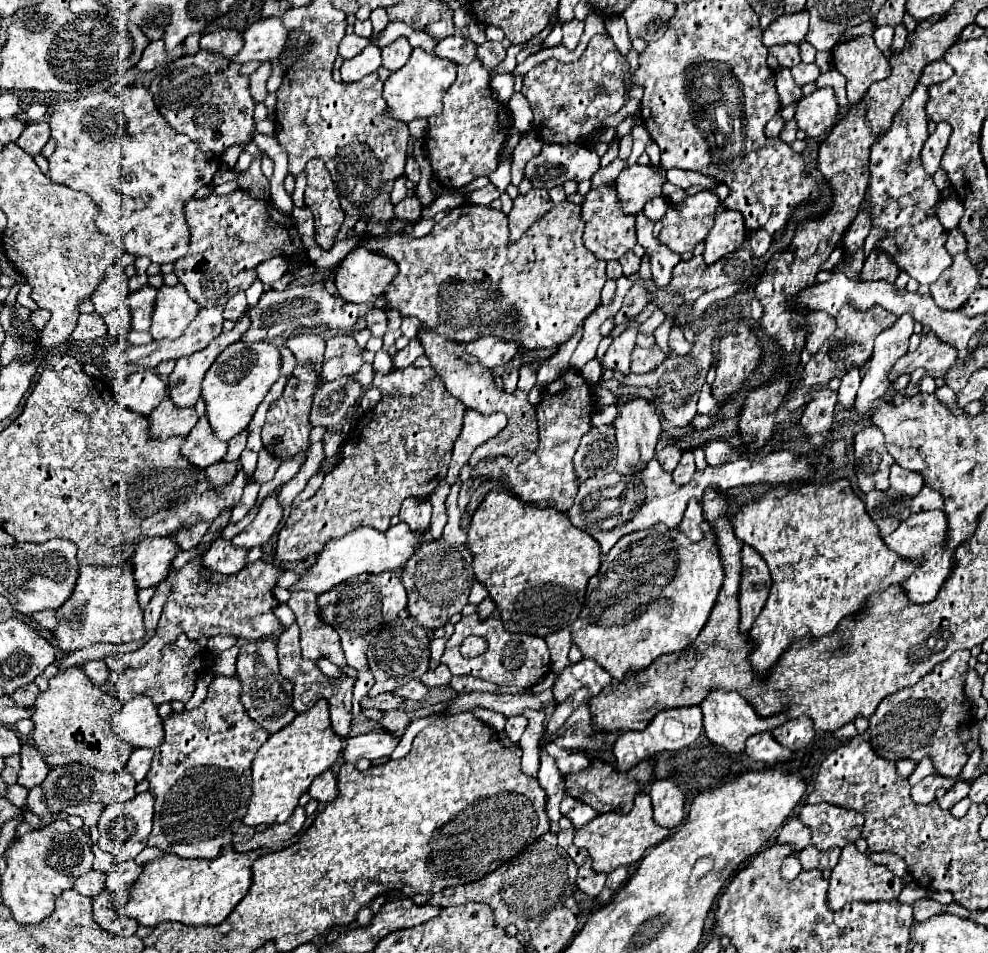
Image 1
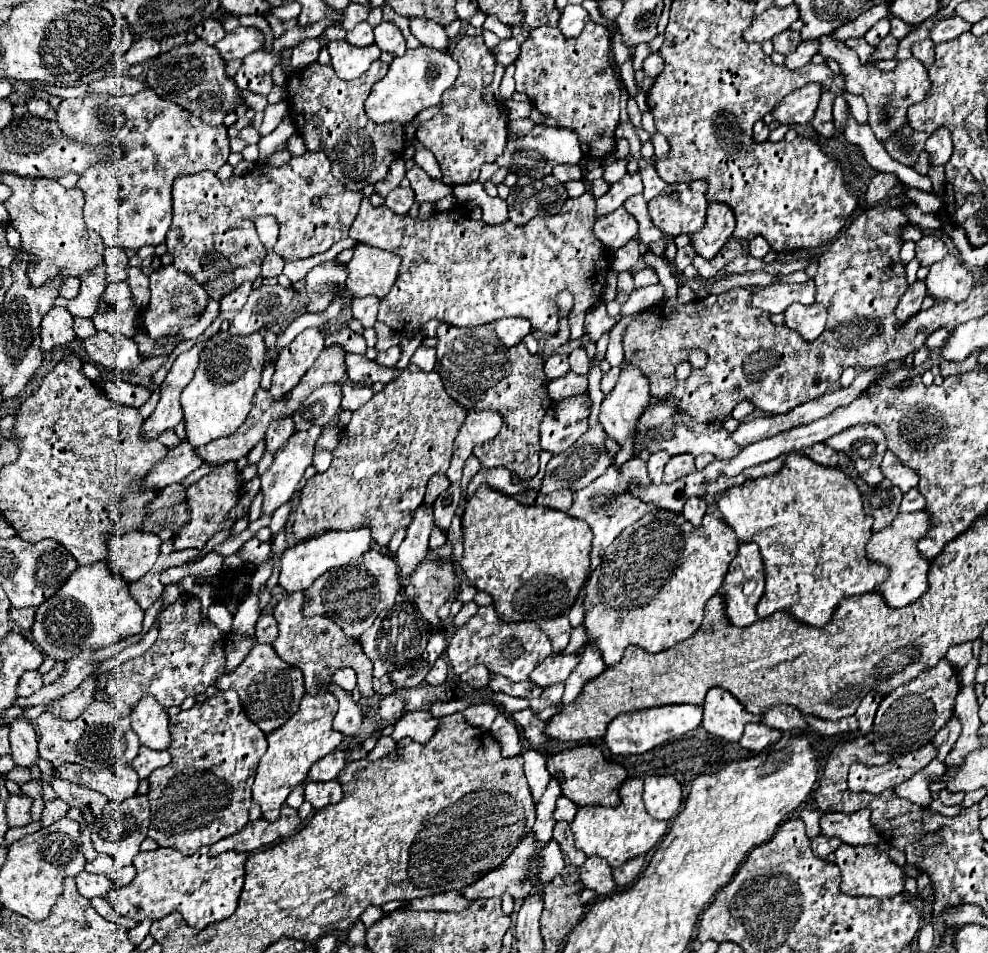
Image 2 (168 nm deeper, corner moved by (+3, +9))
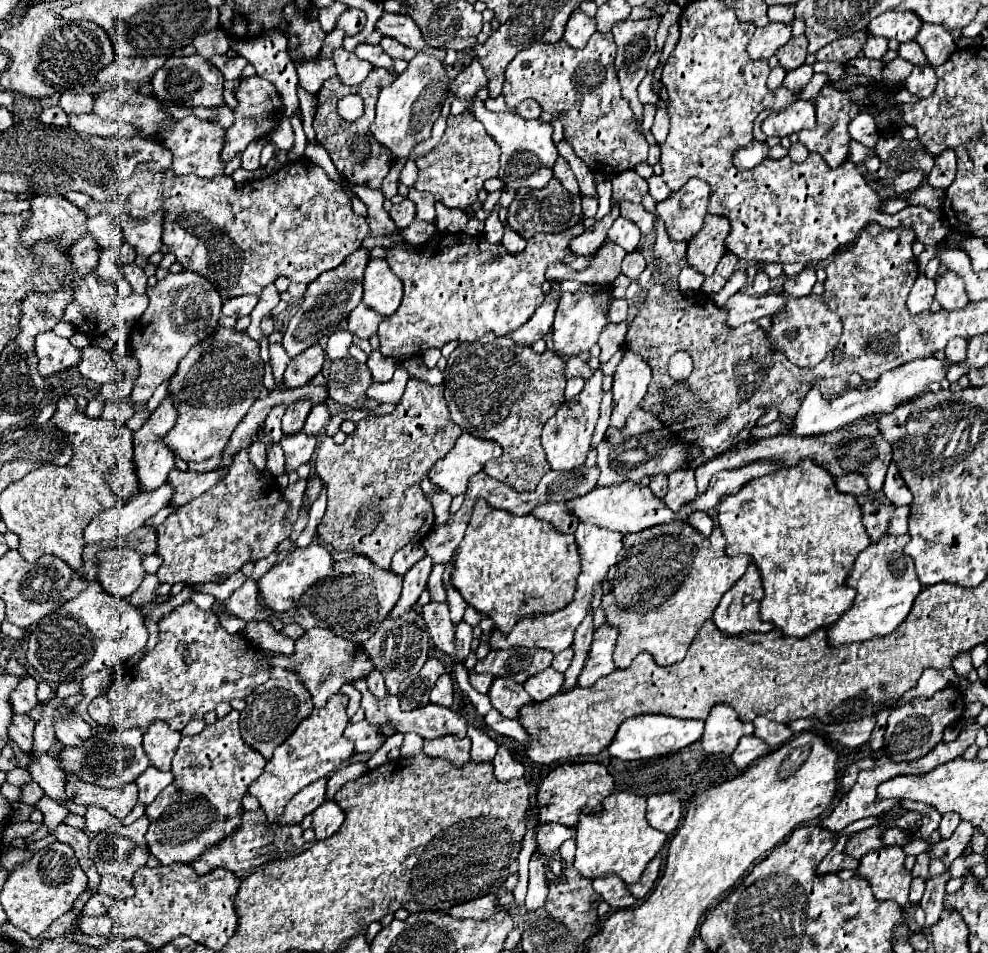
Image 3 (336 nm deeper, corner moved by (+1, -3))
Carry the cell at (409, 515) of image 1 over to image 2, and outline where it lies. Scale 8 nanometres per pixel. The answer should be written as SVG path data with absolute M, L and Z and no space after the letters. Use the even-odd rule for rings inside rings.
M422 504L414 512L412 524L406 528L406 540L402 542L396 562L398 562L398 574L402 580L408 580L410 574L418 568L418 564L426 558L428 552L428 536L432 530L432 506Z

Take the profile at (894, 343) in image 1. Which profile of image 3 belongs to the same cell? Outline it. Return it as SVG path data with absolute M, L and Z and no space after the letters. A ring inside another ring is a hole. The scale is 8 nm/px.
M920 274L916 284L910 290L910 296L908 296L910 314L920 314L920 312L930 310L932 300L934 300L934 280Z

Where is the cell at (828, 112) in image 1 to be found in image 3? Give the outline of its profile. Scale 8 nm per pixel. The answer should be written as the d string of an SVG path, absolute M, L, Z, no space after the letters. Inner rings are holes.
M798 100L790 108L770 114L762 122L762 132L766 136L790 136L802 130L812 130L816 126L816 110L810 100Z

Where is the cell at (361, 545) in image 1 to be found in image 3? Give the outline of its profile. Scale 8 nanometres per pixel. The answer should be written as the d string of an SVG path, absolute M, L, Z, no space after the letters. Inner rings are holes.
M310 544L306 548L298 548L298 550L290 552L280 564L276 564L266 576L260 578L258 588L260 588L262 602L268 608L274 608L276 612L290 610L292 606L296 606L296 602L300 600L304 590L308 590L318 580L322 580L322 578L326 578L326 576L330 576L334 572L334 562L336 560L332 558L332 554L320 544Z

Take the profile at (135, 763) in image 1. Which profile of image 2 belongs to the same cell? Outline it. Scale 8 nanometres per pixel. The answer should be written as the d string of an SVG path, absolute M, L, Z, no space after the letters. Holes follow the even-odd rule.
M140 748L140 754L134 758L132 762L132 768L138 772L138 778L140 780L146 780L154 770L158 768L164 768L170 764L170 752L168 750L162 750L162 752L154 752L150 748Z

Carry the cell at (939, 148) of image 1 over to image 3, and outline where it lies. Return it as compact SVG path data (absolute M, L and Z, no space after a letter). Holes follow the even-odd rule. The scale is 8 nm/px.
M948 148L936 156L934 168L926 180L930 186L946 190L954 182L954 176L956 176L956 154L952 148Z

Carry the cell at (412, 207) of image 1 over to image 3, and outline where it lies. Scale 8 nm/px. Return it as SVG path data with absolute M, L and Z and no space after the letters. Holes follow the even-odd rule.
M406 198L406 200L402 200L400 204L392 206L390 216L392 216L392 220L396 222L398 228L406 228L406 226L410 226L412 220L416 218L416 206Z

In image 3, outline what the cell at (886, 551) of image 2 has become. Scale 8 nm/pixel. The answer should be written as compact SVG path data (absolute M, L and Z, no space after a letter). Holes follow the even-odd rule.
M886 534L880 542L870 544L854 562L850 570L848 584L856 590L854 606L842 614L842 618L828 628L828 642L832 646L862 642L876 636L890 634L896 626L900 626L912 610L916 596L922 590L922 584L916 578L914 562L904 554L904 546L910 542L910 534L894 536Z

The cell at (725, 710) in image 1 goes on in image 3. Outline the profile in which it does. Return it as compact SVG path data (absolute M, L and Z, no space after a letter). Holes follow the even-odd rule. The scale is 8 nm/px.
M716 704L708 718L706 718L706 730L702 734L702 746L708 754L732 754L738 746L738 740L746 734L754 734L754 726L752 722L742 722L736 714L736 710L732 710L732 706L726 706L726 704Z

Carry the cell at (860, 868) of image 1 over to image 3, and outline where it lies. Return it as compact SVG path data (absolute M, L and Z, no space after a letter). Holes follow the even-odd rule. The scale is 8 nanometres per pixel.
M886 846L860 858L858 876L868 880L876 900L894 900L900 906L908 904L912 874L904 868L904 858L906 854L900 846Z

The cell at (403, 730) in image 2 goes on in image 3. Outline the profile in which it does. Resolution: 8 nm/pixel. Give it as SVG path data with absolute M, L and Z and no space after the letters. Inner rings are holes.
M444 734L434 740L424 740L424 754L428 756L440 756L450 762L456 762L462 766L464 762L470 760L470 738L458 738L454 734Z

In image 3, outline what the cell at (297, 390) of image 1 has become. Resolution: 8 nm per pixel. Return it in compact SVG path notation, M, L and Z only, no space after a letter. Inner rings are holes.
M320 344L310 346L308 350L304 350L304 354L298 354L296 358L290 360L284 372L284 386L298 388L308 384L322 370L322 364L324 364L324 350L320 348Z

